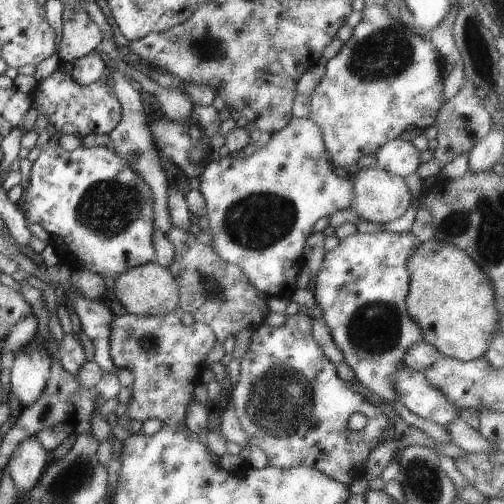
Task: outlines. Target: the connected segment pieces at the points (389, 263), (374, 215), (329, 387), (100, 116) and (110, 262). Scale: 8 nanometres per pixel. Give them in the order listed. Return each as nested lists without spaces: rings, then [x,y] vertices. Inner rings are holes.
[[[378,230],[349,235],[328,251],[313,286],[317,306],[355,380],[388,403],[399,402],[395,374],[406,351],[423,340],[423,332],[406,310],[408,259],[422,243],[412,234]]]
[[[378,167],[360,169],[353,184],[352,210],[358,213],[359,219],[370,222],[386,223],[400,218],[412,204],[412,193],[404,177]]]
[[[306,309],[286,316],[282,326],[270,326],[264,322],[254,330],[248,351],[240,359],[238,383],[226,393],[232,395],[241,427],[249,438],[248,445],[260,448],[266,454],[268,464],[285,469],[295,466],[315,468],[348,486],[364,475],[364,463],[378,442],[393,438],[393,422],[374,403],[354,391],[348,381],[338,376],[334,364],[312,337],[313,319]],[[355,412],[368,418],[366,426],[359,431],[347,428],[348,418]]]
[[[59,67],[54,73],[50,74],[42,81],[37,81],[37,85],[33,91],[29,93],[31,98],[31,107],[38,110],[38,114],[46,116],[48,122],[54,126],[54,128],[61,132],[61,134],[74,134],[78,138],[83,139],[88,134],[109,134],[112,132],[121,119],[121,104],[113,93],[113,89],[106,80],[106,77],[97,80],[89,85],[81,85],[77,83],[70,71],[66,71],[65,68]]]
[[[49,140],[41,149],[38,159],[33,162],[26,192],[23,192],[26,210],[23,215],[27,224],[37,222],[48,232],[52,244],[60,251],[60,262],[72,270],[89,270],[104,278],[116,277],[129,268],[154,263],[153,234],[156,228],[153,223],[153,192],[144,179],[108,146],[80,146],[68,152],[62,149],[59,142],[55,146]]]

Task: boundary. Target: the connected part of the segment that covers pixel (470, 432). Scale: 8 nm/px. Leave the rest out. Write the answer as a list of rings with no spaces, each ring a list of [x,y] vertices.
[[[458,416],[445,426],[451,436],[451,442],[462,448],[467,454],[478,454],[481,452],[491,455],[496,452],[494,445],[482,436],[479,430],[470,427]]]

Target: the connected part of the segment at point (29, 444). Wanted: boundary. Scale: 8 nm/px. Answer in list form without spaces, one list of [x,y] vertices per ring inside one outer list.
[[[30,435],[17,444],[4,470],[11,476],[14,484],[27,493],[38,484],[46,463],[50,461],[48,454],[35,435]]]

